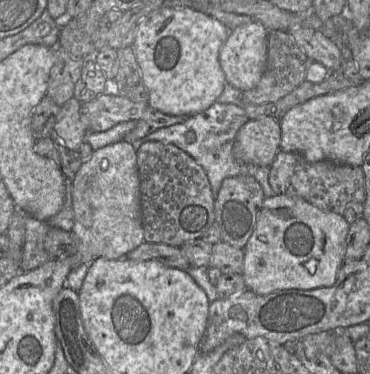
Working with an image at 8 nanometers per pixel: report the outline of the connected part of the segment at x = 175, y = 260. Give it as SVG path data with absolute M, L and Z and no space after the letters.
M144 242L126 254L132 261L157 261L167 267L187 271L191 265L179 247Z

